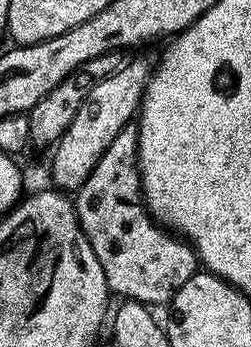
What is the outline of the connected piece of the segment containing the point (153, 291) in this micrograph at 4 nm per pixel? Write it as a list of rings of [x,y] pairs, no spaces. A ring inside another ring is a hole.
[[[129,124],[114,136],[110,148],[98,160],[94,172],[83,182],[74,194],[76,218],[80,222],[80,233],[94,248],[94,256],[98,256],[98,264],[102,264],[102,272],[106,276],[106,284],[117,299],[129,302],[142,302],[149,308],[157,308],[171,303],[172,297],[198,272],[196,251],[177,236],[161,227],[148,212],[144,204],[144,194],[140,191],[140,161],[138,160],[138,130]]]

